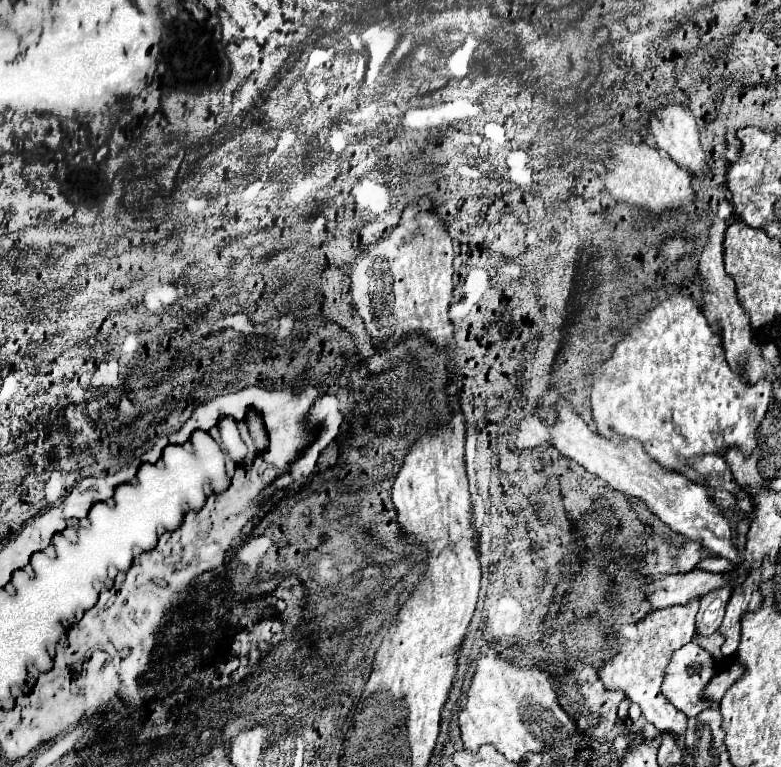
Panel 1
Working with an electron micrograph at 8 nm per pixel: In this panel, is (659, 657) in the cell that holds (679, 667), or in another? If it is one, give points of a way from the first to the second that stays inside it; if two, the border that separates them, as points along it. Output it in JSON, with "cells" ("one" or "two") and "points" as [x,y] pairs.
{"cells":"two","points":[[688,747],[685,744],[688,717],[663,695],[661,685],[665,676],[665,669],[672,661],[673,653],[683,645],[695,641]]}

